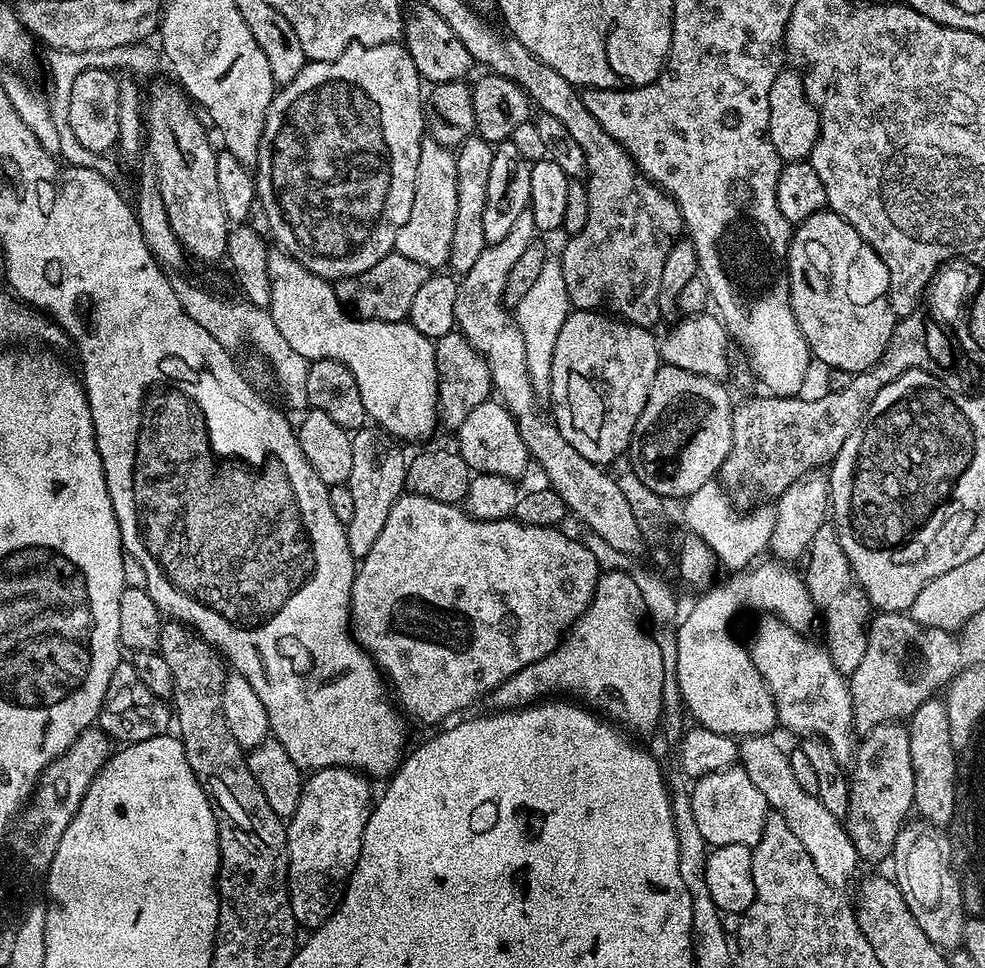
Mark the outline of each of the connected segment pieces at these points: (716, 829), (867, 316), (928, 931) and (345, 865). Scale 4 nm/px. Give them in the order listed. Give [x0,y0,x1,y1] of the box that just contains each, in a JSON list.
[[691,766,770,848],[787,210,898,374],[890,820,966,950],[287,768,372,928]]

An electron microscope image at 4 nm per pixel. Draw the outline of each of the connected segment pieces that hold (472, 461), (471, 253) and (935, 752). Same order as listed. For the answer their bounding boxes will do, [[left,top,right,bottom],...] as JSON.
[[458,398,530,481],[447,134,494,274],[906,698,952,821]]

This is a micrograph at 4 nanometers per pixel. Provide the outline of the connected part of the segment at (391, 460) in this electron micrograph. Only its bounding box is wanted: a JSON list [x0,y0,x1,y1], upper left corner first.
[346,426,408,558]

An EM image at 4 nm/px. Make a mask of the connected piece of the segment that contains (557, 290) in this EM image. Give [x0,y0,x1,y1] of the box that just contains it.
[514,258,569,394]

